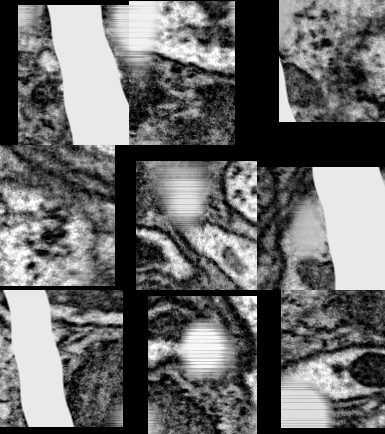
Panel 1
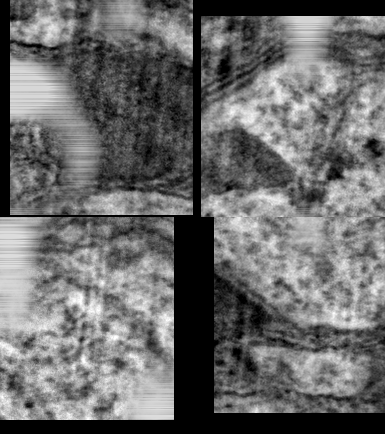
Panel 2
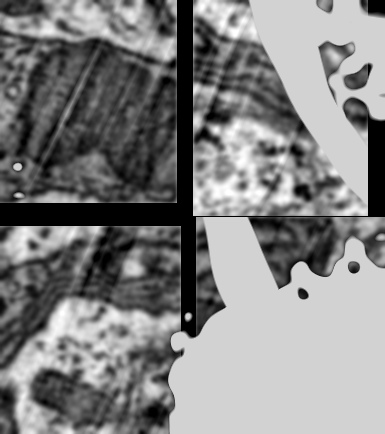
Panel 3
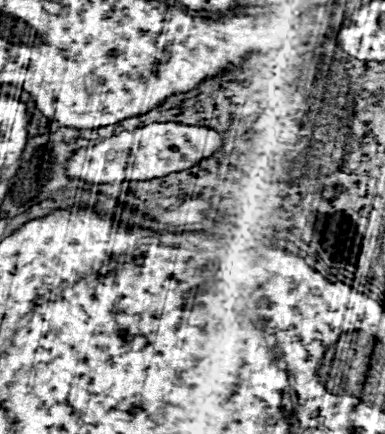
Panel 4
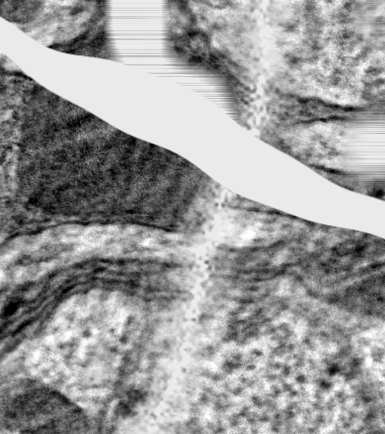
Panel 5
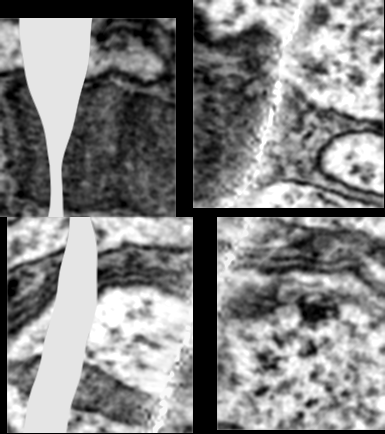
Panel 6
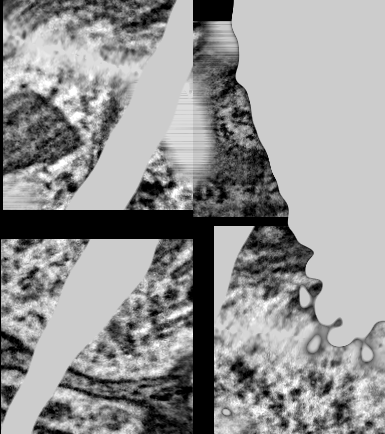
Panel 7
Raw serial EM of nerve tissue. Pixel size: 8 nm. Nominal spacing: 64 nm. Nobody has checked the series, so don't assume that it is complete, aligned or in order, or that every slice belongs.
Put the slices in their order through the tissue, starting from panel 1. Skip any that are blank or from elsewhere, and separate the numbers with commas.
1, 3, 6, 5, 2, 7, 4

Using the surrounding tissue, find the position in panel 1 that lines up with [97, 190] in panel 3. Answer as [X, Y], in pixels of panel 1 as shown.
[313, 327]

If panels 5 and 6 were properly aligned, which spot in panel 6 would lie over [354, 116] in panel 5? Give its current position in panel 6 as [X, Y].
[371, 129]

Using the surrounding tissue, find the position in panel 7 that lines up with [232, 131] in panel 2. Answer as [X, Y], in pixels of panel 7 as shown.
[29, 102]

